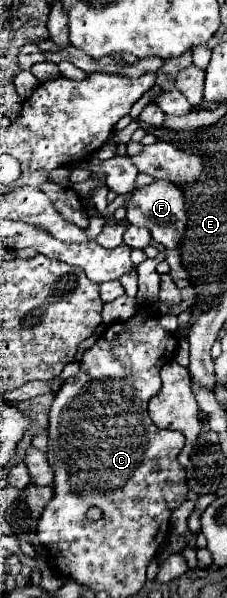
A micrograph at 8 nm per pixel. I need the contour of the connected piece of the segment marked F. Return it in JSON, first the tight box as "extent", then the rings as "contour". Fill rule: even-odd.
{"extent":[127,181,187,249],"contour":[[[153,181],[151,185],[145,187],[137,187],[127,205],[127,221],[131,221],[137,227],[147,227],[151,231],[151,237],[161,243],[165,249],[175,249],[179,239],[185,233],[185,225],[187,225],[187,213],[185,213],[185,201],[183,201],[183,193],[181,189],[171,183],[171,181]]]}

